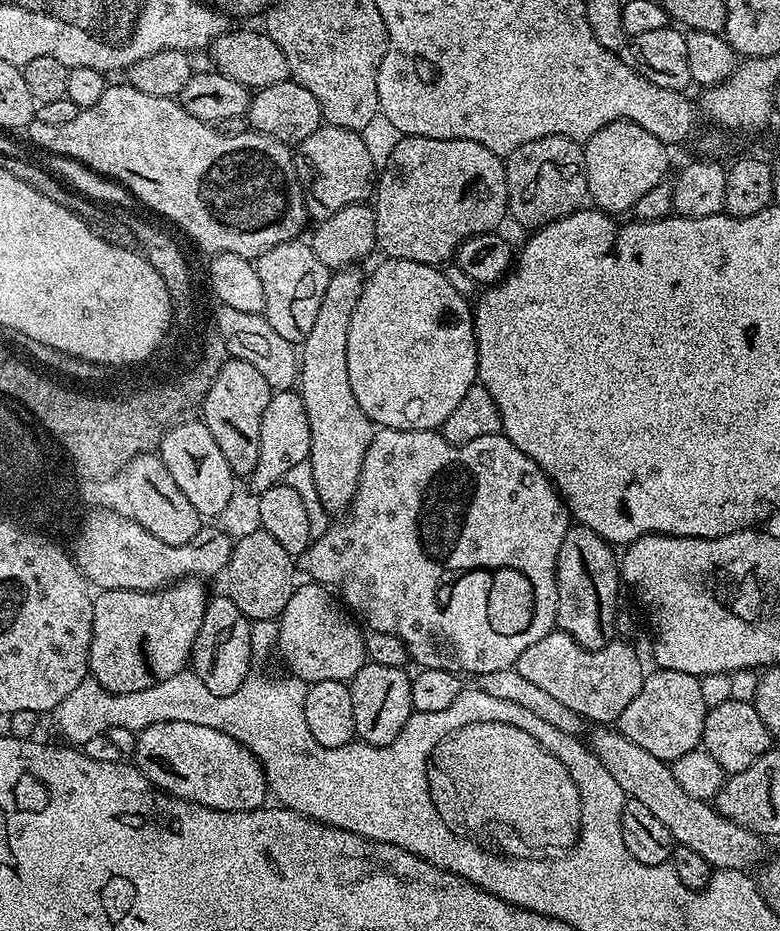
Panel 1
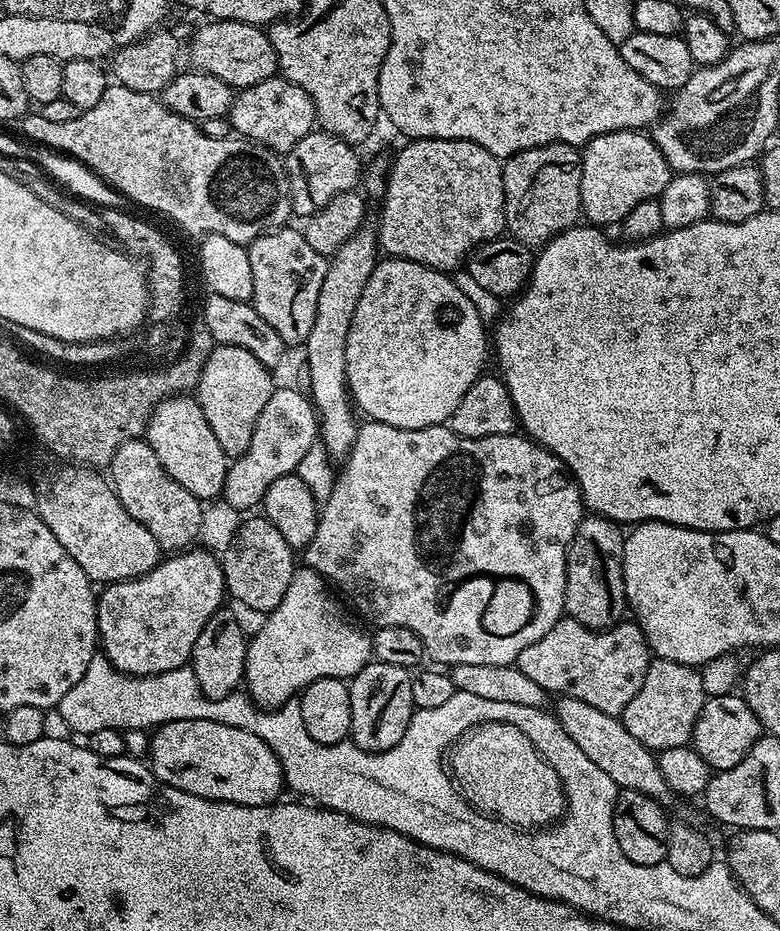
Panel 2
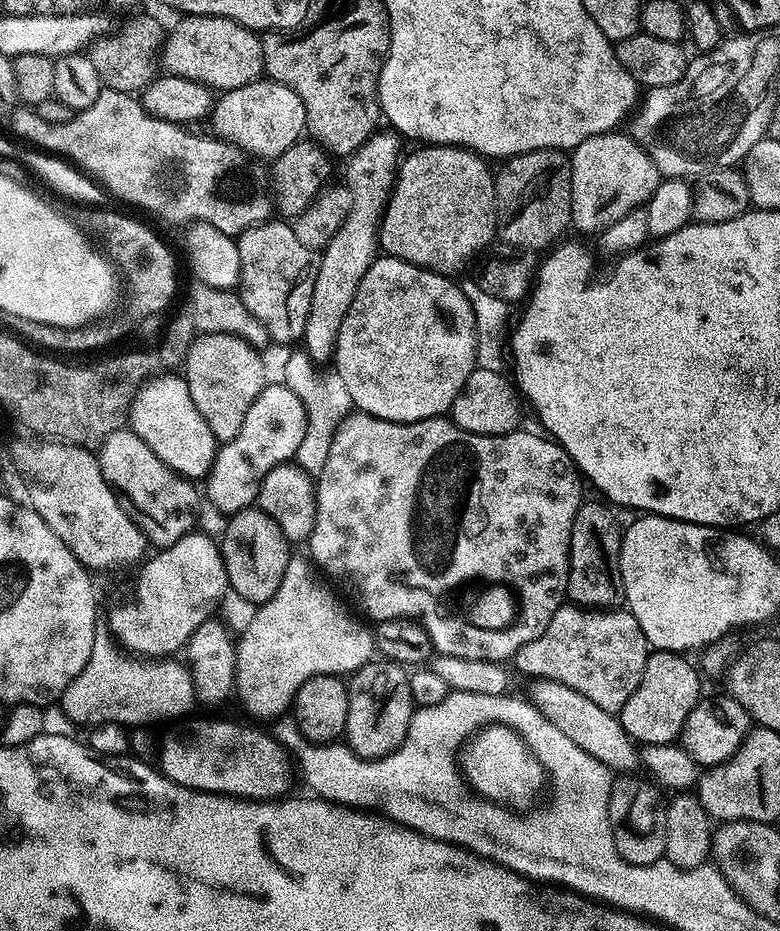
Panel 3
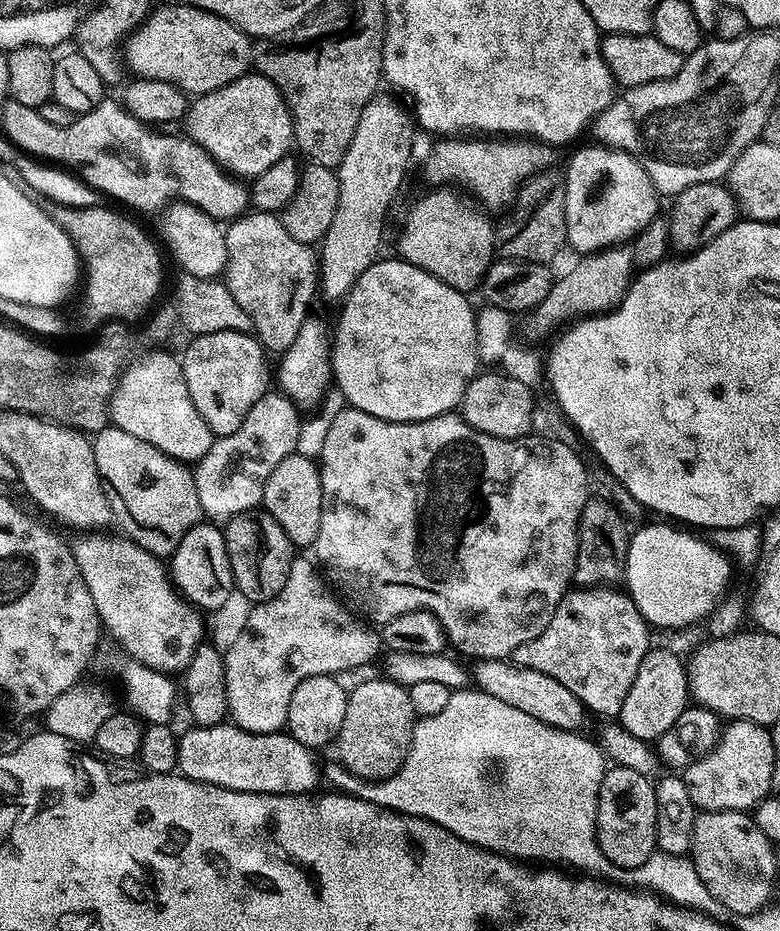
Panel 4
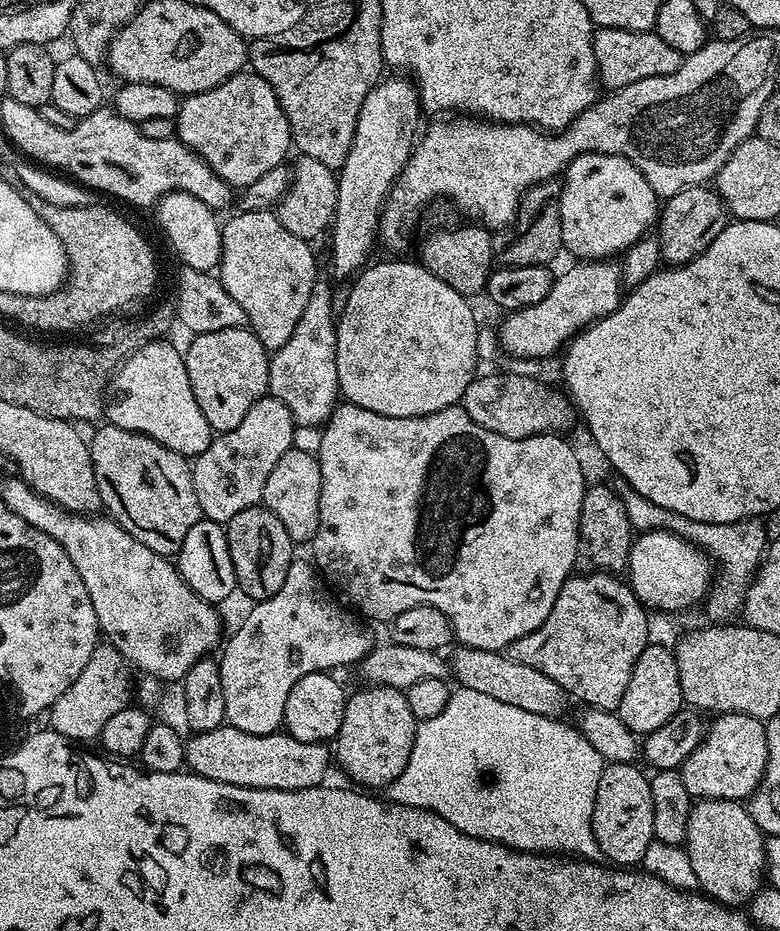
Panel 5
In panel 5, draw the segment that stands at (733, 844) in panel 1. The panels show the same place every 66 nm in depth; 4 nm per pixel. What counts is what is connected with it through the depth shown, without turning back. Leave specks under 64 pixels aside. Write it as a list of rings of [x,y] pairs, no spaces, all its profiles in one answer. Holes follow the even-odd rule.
[[[467,646],[457,649],[450,656],[450,668],[460,688],[478,690],[478,694],[490,694],[490,698],[498,698],[498,702],[518,706],[530,714],[553,718],[561,715],[559,712],[564,708],[566,693],[560,689],[558,682],[554,682],[554,678],[546,678],[542,670],[534,670],[534,666],[522,666],[522,662],[514,662],[503,651],[491,652]]]

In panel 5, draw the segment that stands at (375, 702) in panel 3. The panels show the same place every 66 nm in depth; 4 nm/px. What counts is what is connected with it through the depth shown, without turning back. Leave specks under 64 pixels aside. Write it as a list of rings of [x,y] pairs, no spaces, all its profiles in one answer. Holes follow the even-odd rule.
[[[364,686],[361,692],[353,696],[351,693],[345,699],[342,726],[334,741],[335,763],[337,760],[344,767],[353,785],[368,790],[387,789],[402,774],[402,770],[406,770],[406,762],[410,762],[417,723],[407,695],[401,689]]]

